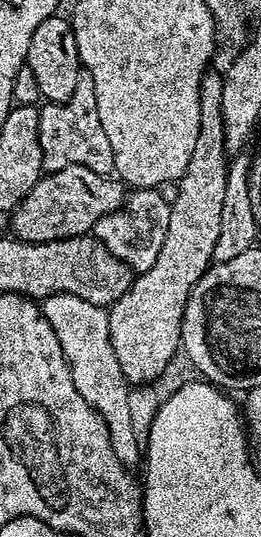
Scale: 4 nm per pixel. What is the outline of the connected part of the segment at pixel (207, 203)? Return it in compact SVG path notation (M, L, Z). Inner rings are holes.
M206 72L201 86L201 119L199 121L199 139L195 141L195 151L191 153L191 163L187 171L176 182L177 194L171 197L171 223L167 239L163 239L163 251L159 259L146 273L136 274L132 285L109 309L109 326L111 327L111 345L119 358L119 367L130 383L153 381L163 375L167 363L181 349L181 329L184 327L185 308L193 288L199 279L214 264L215 243L219 243L219 227L223 224L223 195L227 195L229 182L230 158L225 152L225 128L221 114L221 80L222 74Z

